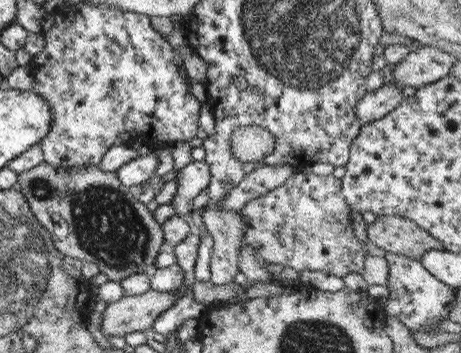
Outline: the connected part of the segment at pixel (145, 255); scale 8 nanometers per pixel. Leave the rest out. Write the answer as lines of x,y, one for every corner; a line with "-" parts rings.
42,162
16,177
16,188
26,199
34,218
50,234
52,246
64,256
96,264
100,274
104,274
108,281
119,282
126,276
148,272
152,269
157,254
164,249
160,223
154,219
152,212
146,209
145,204
132,197
128,187
118,182
116,172
102,172
97,165
54,168

